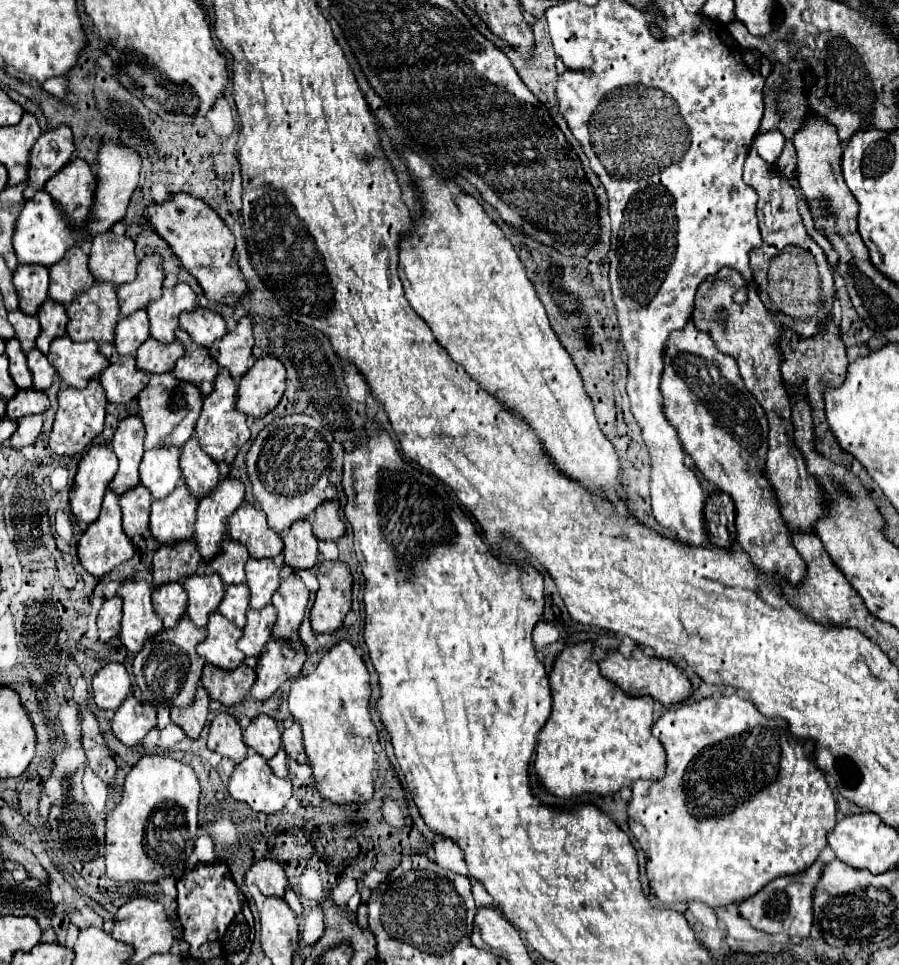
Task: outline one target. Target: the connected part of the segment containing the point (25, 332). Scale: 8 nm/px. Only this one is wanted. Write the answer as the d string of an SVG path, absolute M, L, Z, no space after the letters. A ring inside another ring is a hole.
M20 309L8 313L12 327L16 329L16 339L22 345L22 351L28 353L36 347L36 337L40 335L40 321L36 315L26 315Z

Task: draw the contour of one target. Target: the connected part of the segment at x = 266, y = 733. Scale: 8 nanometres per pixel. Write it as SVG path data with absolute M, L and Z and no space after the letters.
M258 715L252 719L252 723L244 731L244 741L248 747L252 747L262 757L270 759L280 749L280 729L276 719L268 715Z

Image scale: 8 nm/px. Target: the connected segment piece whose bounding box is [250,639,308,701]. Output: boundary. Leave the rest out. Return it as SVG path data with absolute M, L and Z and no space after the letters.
M270 639L266 651L258 659L256 683L252 685L250 695L258 701L268 699L284 681L294 679L302 665L306 663L306 647L294 641L276 641Z

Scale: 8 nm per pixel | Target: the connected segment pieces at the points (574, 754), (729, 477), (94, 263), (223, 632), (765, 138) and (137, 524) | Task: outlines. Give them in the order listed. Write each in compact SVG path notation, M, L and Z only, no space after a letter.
M592 641L576 643L566 647L554 661L550 671L550 691L552 691L552 713L538 733L536 761L534 769L540 777L540 783L554 795L564 797L566 802L574 802L582 793L608 795L616 793L620 787L628 787L636 779L658 781L666 769L664 747L656 737L652 737L652 697L632 697L616 687L612 681L602 677L598 663L592 659Z
M692 321L686 323L684 329L676 331L668 339L668 353L664 357L664 375L660 383L662 391L662 405L664 415L674 425L678 437L682 439L684 451L694 459L698 471L722 493L728 493L734 501L736 509L736 533L740 547L750 555L750 561L758 567L762 575L768 575L772 579L772 587L776 591L782 591L784 587L798 587L802 585L806 577L806 565L802 557L796 553L792 539L788 535L788 527L780 517L776 497L772 495L770 483L760 475L760 465L764 465L766 451L768 451L768 421L764 415L764 409L756 399L750 395L750 391L744 387L744 381L738 373L738 365L732 357L720 353L714 345L708 333L698 331Z
M106 233L96 235L90 245L88 267L98 281L110 281L114 285L122 285L122 283L132 281L138 273L138 257L134 253L134 239L122 237L120 241L116 241L116 239L106 239Z
M214 611L208 619L206 631L208 631L206 639L200 641L200 645L196 647L196 653L220 669L228 669L228 671L236 669L246 657L236 647L236 641L240 639L242 629L238 629L234 623L230 623L226 617Z
M768 131L768 133L759 133L752 143L752 149L758 151L762 159L768 163L774 163L776 157L780 155L786 139L780 131Z
M136 485L128 489L124 495L120 495L122 523L128 537L142 535L148 531L150 505L152 505L152 495L148 493L148 489L144 489L144 485Z

